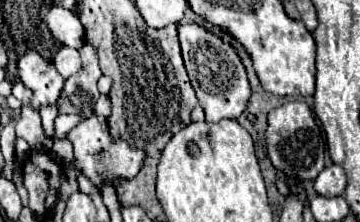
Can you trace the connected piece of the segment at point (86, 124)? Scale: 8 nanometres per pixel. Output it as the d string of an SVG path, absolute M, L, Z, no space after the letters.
M92 116L92 118L84 120L82 124L78 124L68 134L68 138L74 144L76 164L80 166L80 170L84 170L84 174L88 174L88 178L92 178L92 182L96 182L96 186L100 186L100 182L114 184L116 178L134 178L144 162L144 150L136 150L128 142L112 138L108 132L106 120L98 118L98 116Z

